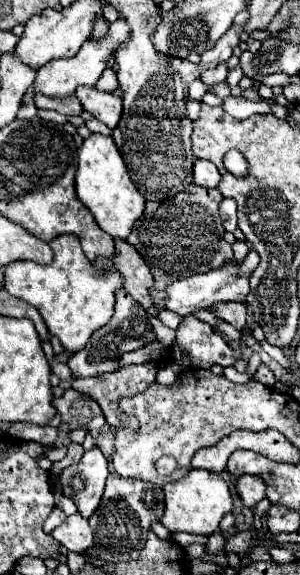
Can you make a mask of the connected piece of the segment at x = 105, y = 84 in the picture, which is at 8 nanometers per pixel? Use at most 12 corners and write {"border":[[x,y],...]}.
{"border":[[112,68],[100,76],[96,88],[108,92],[120,90]]}

